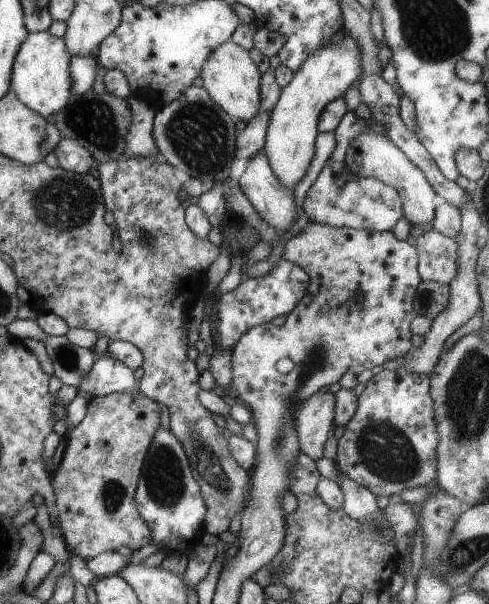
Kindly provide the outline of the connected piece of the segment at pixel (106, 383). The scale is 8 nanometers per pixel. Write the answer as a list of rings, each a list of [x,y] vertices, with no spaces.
[[[105,352],[94,359],[90,371],[78,385],[77,394],[88,393],[91,398],[112,392],[140,395],[137,383],[132,369]]]

